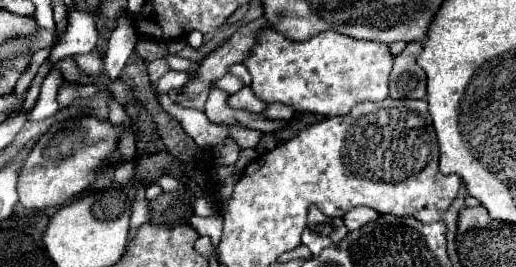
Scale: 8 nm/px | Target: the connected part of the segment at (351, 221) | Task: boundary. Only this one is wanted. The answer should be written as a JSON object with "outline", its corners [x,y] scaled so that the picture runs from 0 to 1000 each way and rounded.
{"outline":[[[686,775],[686,783],[678,783],[678,790],[663,813],[663,828],[667,828],[667,843],[671,843],[674,865],[694,858],[694,850],[702,850],[705,835],[717,835],[721,820],[733,820],[733,798],[729,798],[725,783],[713,783],[713,775]]]}

